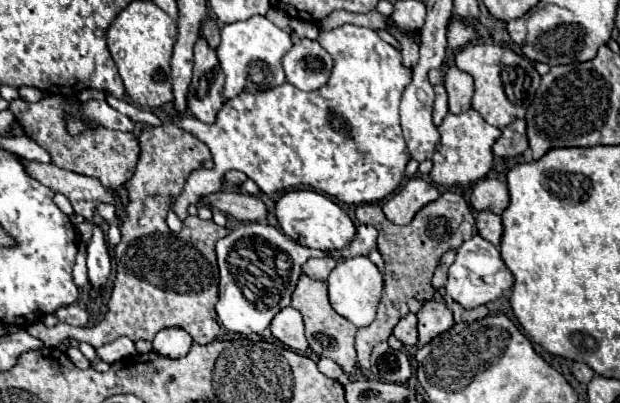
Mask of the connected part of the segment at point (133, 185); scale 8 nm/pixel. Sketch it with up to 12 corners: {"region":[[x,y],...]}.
{"region":[[174,123],[140,135],[96,327],[28,331],[44,347],[182,327],[220,331],[214,245],[230,229],[166,225],[210,149]]}

